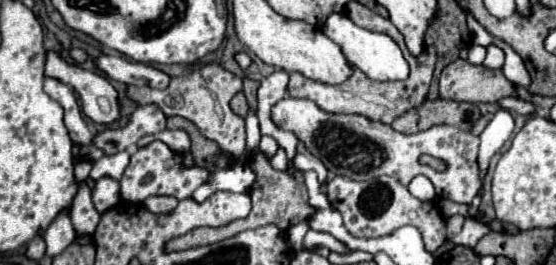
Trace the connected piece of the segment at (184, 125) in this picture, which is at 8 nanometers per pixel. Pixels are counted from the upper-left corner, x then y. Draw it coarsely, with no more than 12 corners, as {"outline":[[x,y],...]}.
{"outline":[[169,117],[167,129],[183,129],[191,137],[195,165],[229,167],[229,157],[217,143],[201,137],[199,129],[181,117]]}

